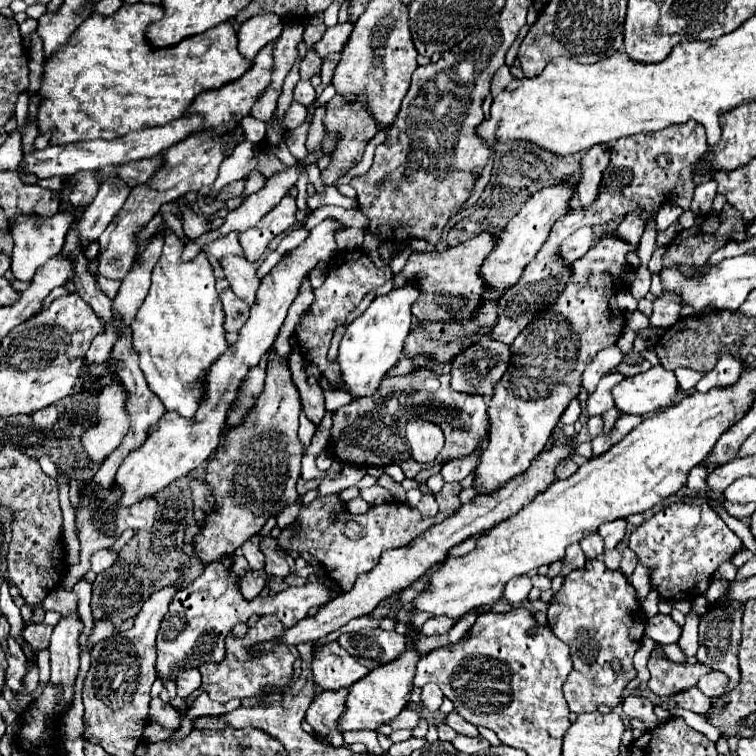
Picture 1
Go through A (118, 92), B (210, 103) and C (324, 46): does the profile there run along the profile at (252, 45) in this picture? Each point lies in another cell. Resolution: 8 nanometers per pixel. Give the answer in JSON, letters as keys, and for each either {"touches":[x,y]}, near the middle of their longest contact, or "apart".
{"A":{"touches":[238,48]},"B":{"touches":[262,48]},"C":"apart"}

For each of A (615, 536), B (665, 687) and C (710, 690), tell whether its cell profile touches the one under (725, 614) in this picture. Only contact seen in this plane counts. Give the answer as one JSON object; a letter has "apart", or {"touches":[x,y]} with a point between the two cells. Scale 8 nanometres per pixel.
{"A":"apart","B":{"touches":[706,665]},"C":{"touches":[727,678]}}

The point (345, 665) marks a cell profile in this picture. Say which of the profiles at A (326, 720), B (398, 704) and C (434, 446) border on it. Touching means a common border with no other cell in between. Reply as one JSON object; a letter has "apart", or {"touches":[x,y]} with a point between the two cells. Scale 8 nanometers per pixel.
{"A":{"touches":[333,689]},"B":{"touches":[359,679]},"C":"apart"}

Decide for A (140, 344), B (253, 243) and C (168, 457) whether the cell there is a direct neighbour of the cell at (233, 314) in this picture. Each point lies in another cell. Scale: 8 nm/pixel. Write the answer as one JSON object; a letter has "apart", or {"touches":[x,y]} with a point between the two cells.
{"A":{"touches":[221,304]},"B":"apart","C":{"touches":[246,320]}}

